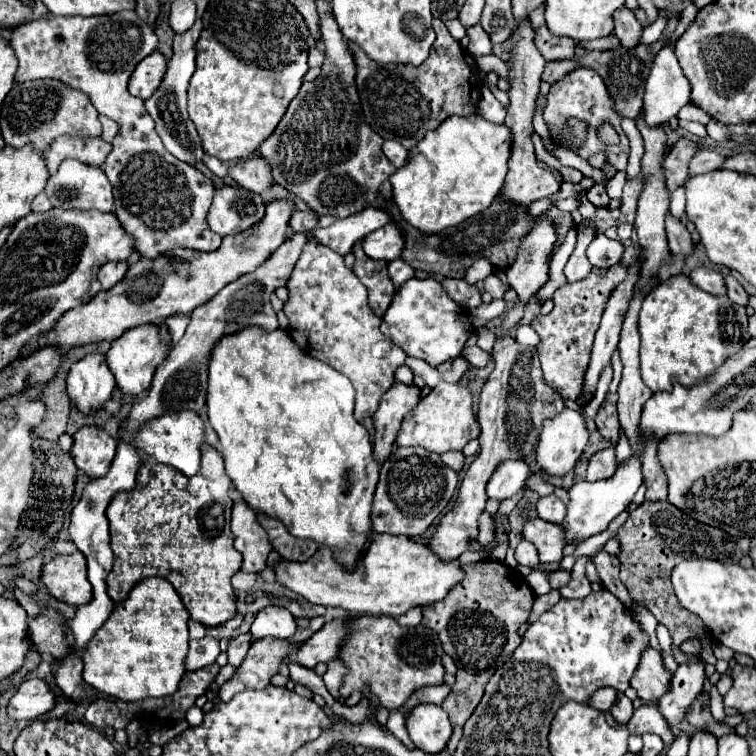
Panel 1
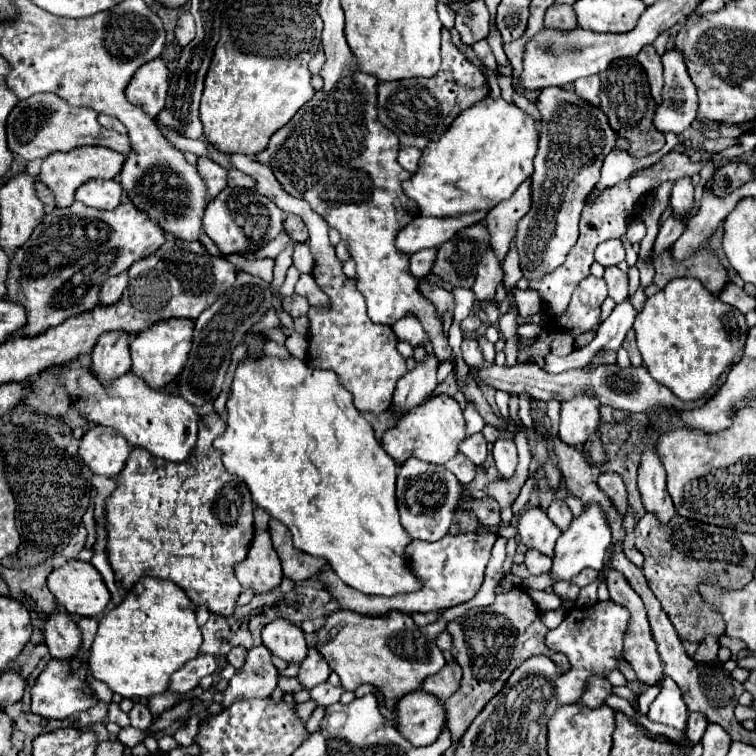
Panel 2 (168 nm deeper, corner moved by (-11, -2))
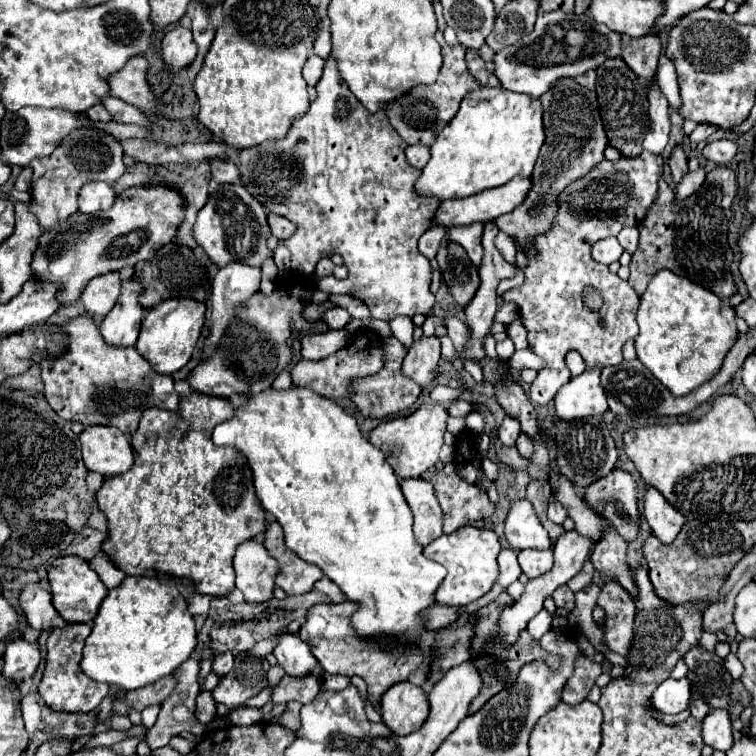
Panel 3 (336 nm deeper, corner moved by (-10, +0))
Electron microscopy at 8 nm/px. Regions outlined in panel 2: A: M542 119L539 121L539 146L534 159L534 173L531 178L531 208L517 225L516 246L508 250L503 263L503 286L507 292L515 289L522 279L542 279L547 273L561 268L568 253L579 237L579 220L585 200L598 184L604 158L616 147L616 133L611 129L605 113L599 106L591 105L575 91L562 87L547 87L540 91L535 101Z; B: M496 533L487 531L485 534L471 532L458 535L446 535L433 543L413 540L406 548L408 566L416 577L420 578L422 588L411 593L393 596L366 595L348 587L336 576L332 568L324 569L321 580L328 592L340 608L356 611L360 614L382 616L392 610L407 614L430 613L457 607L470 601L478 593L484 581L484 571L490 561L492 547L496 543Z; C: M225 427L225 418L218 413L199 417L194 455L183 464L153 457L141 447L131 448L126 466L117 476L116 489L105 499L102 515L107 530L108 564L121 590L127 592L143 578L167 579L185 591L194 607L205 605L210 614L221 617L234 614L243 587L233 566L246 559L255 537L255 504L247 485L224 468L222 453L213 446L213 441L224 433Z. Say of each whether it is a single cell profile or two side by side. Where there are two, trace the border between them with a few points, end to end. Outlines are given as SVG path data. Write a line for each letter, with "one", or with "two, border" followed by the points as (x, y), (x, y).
A: two, border (515, 247), (518, 262), (523, 276)
B: one
C: one

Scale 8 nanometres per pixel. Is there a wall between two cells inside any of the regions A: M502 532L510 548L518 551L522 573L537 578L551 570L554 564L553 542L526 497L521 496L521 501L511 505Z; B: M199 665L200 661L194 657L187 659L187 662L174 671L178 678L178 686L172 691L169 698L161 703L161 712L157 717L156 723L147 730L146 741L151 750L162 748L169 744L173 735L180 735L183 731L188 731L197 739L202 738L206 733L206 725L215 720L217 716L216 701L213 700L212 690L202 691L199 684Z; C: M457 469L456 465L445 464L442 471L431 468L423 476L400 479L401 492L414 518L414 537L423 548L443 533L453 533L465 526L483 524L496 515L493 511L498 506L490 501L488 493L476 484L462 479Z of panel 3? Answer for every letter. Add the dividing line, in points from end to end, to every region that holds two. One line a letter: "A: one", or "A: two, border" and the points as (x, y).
A: two, border (551, 549), (527, 547), (522, 548), (518, 552)
B: two, border (201, 691), (195, 699), (194, 715), (205, 725)
C: two, border (421, 476), (434, 488), (434, 495), (442, 509), (442, 530), (444, 532)

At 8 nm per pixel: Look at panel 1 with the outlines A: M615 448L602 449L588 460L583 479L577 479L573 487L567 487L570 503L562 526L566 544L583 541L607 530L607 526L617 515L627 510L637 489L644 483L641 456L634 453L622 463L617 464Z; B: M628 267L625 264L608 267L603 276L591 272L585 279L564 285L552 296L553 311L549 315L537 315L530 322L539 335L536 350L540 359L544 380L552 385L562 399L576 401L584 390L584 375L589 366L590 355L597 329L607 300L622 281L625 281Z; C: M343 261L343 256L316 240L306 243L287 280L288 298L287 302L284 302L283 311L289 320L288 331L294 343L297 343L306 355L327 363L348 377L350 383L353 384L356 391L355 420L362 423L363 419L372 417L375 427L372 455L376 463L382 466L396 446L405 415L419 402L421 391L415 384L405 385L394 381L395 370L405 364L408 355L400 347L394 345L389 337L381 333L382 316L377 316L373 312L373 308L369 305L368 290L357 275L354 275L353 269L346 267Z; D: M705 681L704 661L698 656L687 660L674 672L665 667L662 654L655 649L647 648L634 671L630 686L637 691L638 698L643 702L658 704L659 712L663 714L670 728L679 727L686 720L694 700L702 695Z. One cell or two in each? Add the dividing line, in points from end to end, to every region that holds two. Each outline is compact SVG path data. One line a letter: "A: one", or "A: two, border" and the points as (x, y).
A: two, border (617, 464), (613, 473), (606, 478), (583, 479)
B: one
C: two, border (394, 381), (380, 398), (372, 417)
D: two, border (673, 672), (668, 690), (657, 701), (658, 703)

